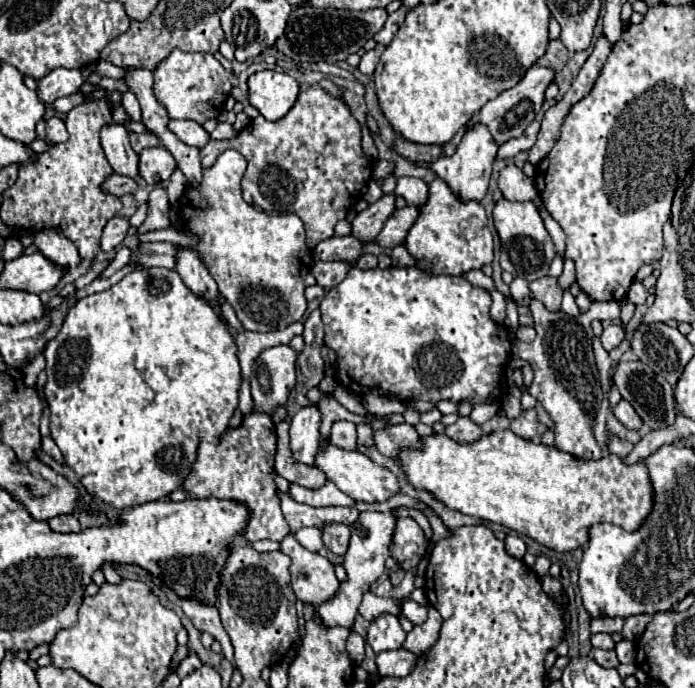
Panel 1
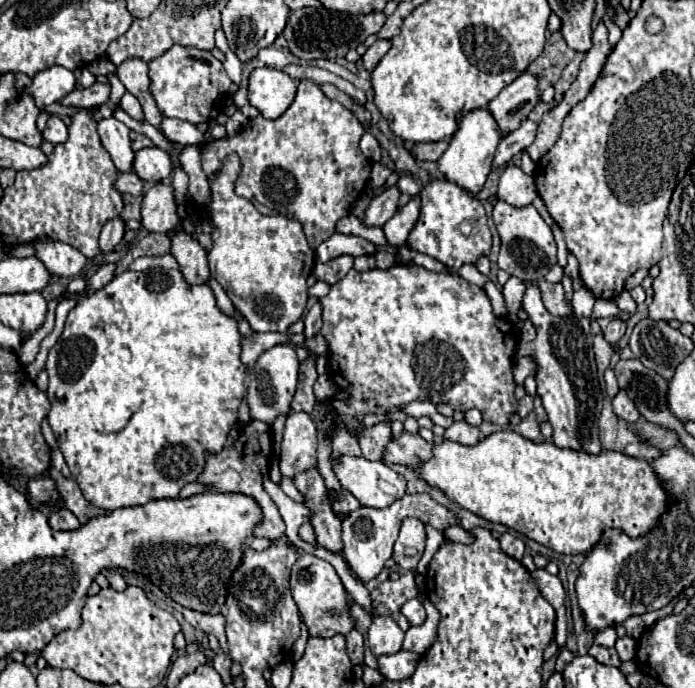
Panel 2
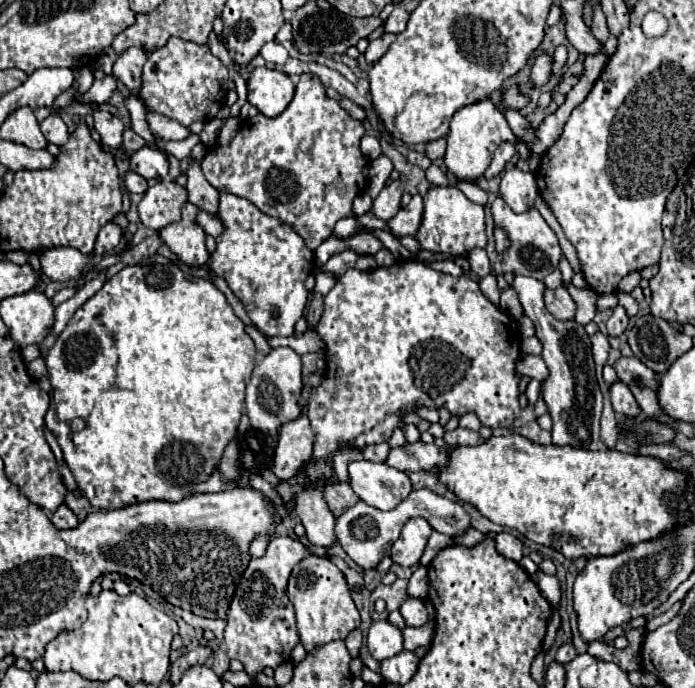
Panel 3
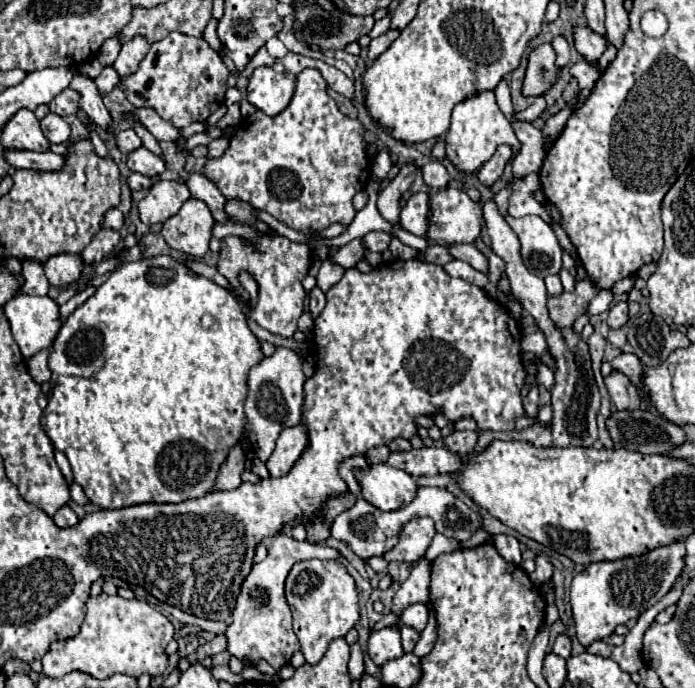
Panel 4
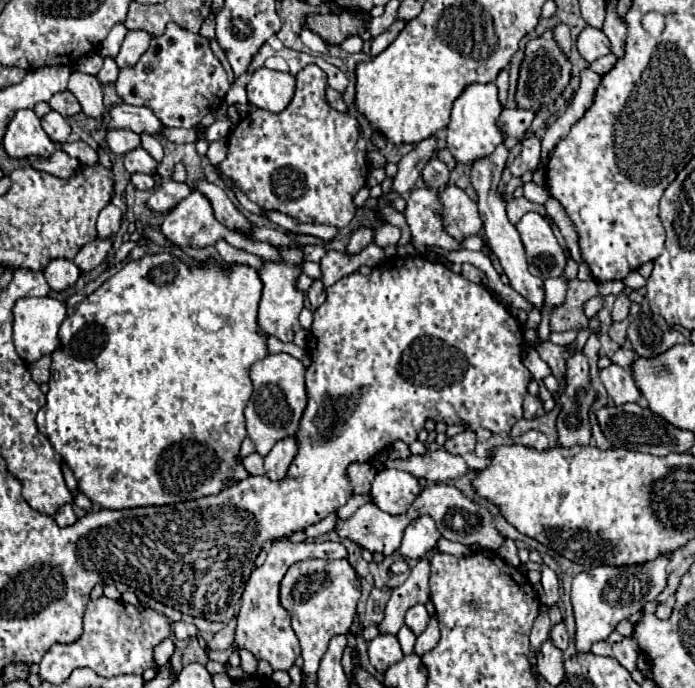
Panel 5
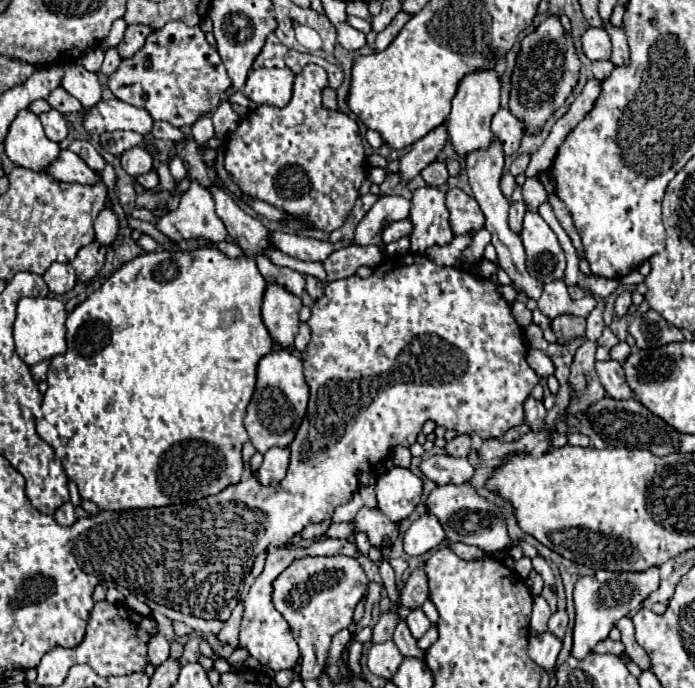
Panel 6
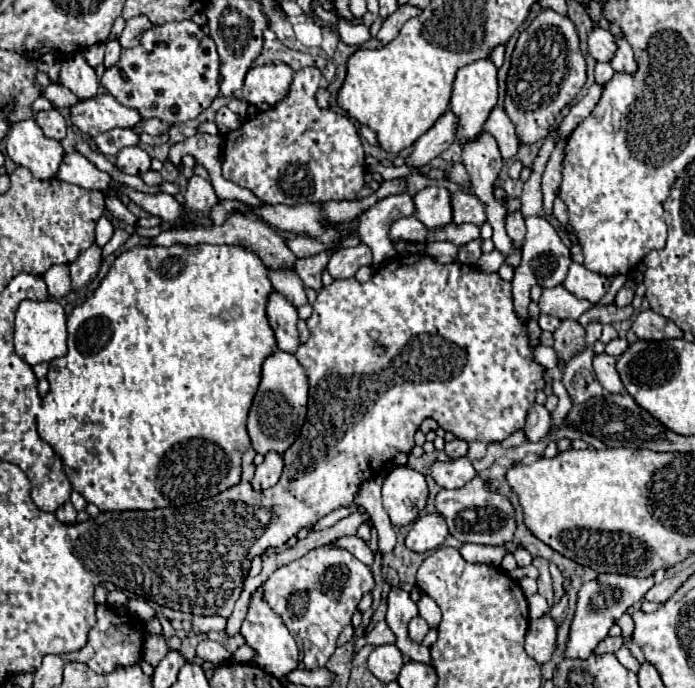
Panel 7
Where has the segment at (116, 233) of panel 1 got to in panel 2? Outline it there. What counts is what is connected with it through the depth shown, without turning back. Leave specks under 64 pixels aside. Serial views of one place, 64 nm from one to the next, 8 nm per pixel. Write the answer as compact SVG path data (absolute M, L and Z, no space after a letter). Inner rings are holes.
M114 218L114 220L108 220L104 226L102 226L102 232L100 232L100 252L102 254L108 254L112 252L124 238L124 220L122 218Z

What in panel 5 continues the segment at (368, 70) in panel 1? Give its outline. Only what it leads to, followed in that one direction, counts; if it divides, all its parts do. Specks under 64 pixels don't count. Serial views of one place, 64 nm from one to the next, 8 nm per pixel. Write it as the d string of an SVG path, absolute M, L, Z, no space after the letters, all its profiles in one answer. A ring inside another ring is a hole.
M394 20L394 24L386 30L386 32L382 32L380 36L376 36L374 38L374 42L372 42L372 50L370 50L370 54L372 56L378 56L384 48L388 48L388 44L400 34L400 30L406 26L406 22L404 20Z

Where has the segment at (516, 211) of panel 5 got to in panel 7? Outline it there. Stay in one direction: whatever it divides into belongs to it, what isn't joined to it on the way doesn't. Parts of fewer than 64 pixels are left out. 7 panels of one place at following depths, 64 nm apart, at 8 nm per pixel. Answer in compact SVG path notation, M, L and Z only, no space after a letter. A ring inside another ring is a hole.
M520 212L512 214L510 218L506 218L506 232L508 232L508 236L512 238L512 246L514 246L514 248L522 248L526 228L524 228L524 218L522 218Z

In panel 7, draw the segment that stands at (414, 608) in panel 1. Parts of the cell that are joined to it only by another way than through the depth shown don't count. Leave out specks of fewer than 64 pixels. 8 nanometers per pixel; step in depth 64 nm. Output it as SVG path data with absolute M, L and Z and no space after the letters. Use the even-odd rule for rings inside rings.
M416 616L410 620L410 626L408 626L408 636L412 642L422 642L422 638L428 634L430 626L426 624L426 620L422 616Z

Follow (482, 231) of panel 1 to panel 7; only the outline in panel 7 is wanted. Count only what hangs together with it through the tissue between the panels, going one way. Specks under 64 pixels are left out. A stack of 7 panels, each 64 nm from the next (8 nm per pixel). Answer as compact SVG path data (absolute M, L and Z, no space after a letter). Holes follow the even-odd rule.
M458 190L452 196L452 212L454 212L454 222L474 222L482 226L486 222L486 206L478 200L476 194Z

